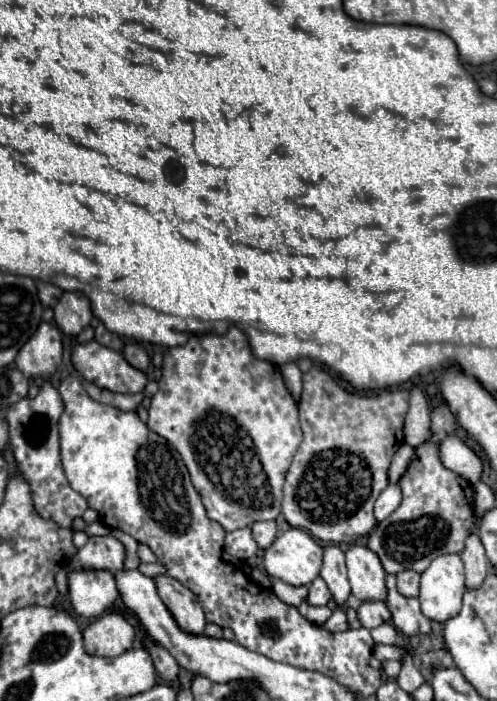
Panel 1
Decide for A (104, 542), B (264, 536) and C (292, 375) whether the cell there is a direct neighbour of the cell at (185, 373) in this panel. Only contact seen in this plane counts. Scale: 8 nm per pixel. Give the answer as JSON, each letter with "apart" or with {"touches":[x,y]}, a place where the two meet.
{"A":"apart","B":{"touches":[263,520]},"C":{"touches":[285,384]}}

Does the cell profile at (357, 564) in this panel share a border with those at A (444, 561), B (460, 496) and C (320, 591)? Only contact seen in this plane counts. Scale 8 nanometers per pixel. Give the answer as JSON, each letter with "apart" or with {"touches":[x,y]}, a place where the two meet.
{"A":"apart","B":{"touches":[377,556]},"C":"apart"}

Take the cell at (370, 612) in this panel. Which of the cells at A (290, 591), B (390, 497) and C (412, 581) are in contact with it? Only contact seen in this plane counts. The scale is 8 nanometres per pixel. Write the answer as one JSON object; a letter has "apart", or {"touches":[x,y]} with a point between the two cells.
{"A":"apart","B":"apart","C":"apart"}

